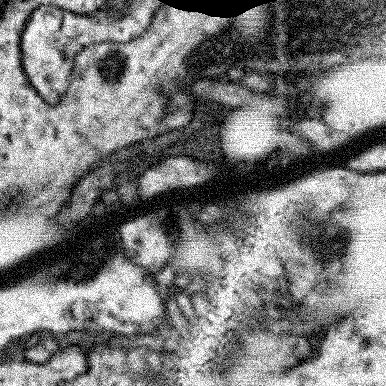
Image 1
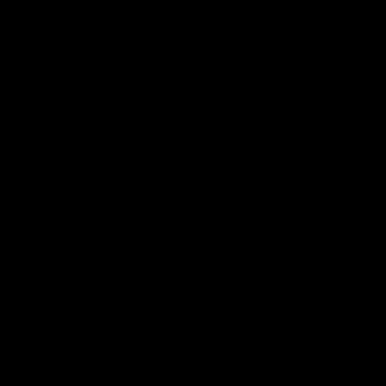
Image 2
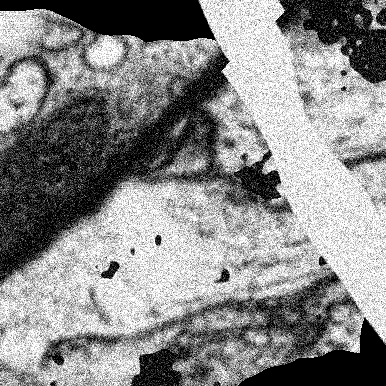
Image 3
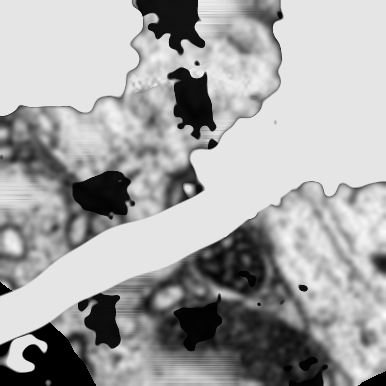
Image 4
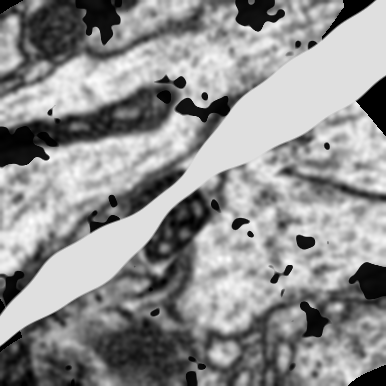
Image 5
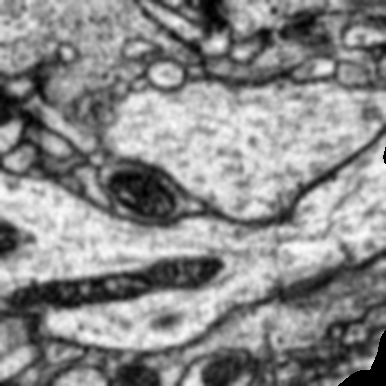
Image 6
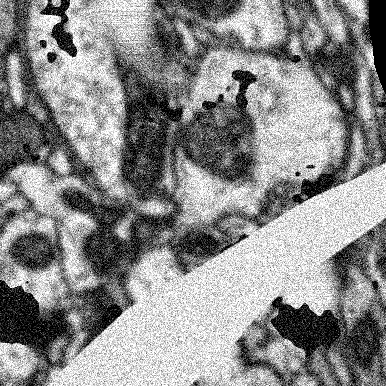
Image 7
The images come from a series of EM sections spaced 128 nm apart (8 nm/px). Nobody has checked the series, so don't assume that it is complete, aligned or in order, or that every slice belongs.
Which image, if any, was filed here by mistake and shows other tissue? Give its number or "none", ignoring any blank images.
7

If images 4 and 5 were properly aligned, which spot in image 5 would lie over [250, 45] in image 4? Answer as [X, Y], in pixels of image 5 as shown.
[164, 7]

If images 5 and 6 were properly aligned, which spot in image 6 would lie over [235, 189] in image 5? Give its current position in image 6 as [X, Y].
[209, 188]

